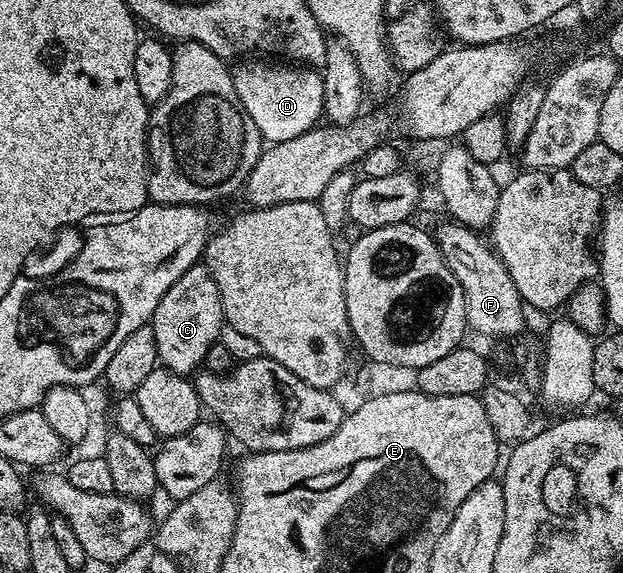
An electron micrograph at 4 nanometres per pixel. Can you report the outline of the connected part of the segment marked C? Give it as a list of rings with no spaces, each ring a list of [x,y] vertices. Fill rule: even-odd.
[[[205,265],[188,269],[188,273],[164,293],[160,305],[154,310],[152,326],[161,366],[177,375],[190,377],[205,364],[208,349],[219,342],[224,326],[220,289]]]

